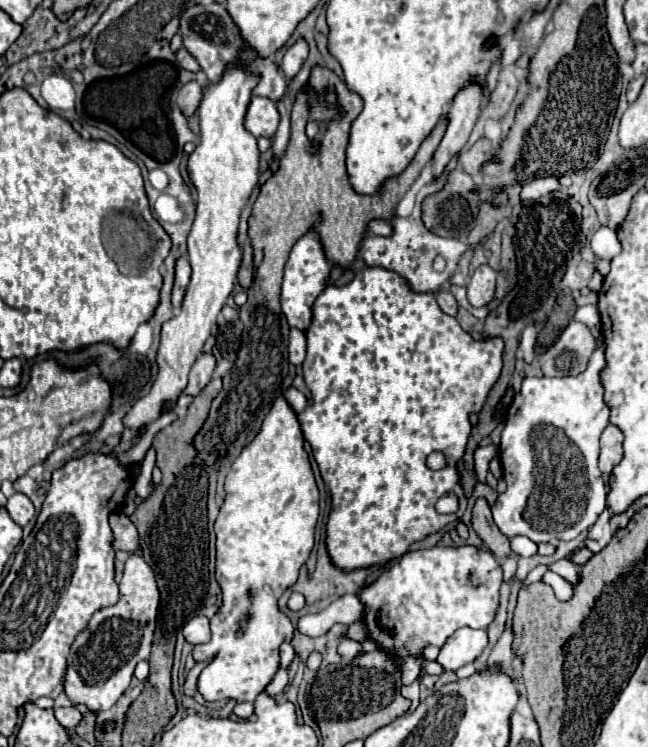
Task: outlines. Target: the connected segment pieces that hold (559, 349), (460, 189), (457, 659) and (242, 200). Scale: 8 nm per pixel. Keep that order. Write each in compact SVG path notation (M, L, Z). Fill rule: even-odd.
M571 320L561 332L559 342L555 342L545 354L539 356L541 370L545 376L567 376L579 374L591 356L591 346L595 346L591 332L581 322Z
M459 168L451 170L447 176L447 184L439 192L423 200L423 224L427 226L427 230L431 230L437 236L447 236L447 238L457 238L459 234L467 236L475 224L475 214L479 212L479 206L481 206L481 198L475 192L475 188L477 186L467 172Z
M459 628L453 632L453 636L443 644L437 662L445 670L457 670L465 664L475 662L481 652L487 648L487 632L485 630L473 630L473 628Z
M229 64L223 70L223 78L219 82L209 82L209 86L203 90L203 100L199 106L201 142L189 156L189 174L199 194L197 216L187 238L193 274L181 314L161 326L157 378L147 396L139 398L123 416L125 428L141 430L161 416L165 404L175 404L175 400L183 394L189 370L211 336L211 328L237 282L237 270L241 264L241 248L237 246L239 218L259 180L257 138L243 126L257 82L259 76L251 74L245 64Z

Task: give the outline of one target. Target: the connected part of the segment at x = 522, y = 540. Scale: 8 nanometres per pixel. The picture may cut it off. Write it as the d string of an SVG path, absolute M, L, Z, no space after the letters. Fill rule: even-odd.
M515 536L511 540L511 550L519 556L535 556L537 554L537 544L529 540L527 536Z

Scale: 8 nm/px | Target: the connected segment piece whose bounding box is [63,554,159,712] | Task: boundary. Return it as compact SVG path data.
M131 554L125 562L123 578L119 582L119 602L109 608L97 610L91 616L87 628L81 630L71 644L63 692L73 704L83 704L89 712L101 712L109 710L119 700L133 678L137 662L149 658L157 608L159 590L155 574L147 566L143 556Z

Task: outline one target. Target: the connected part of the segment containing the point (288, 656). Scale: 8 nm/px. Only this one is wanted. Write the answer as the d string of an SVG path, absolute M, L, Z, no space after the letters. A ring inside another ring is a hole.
M285 640L285 642L281 644L281 668L287 670L293 658L295 658L295 648Z

